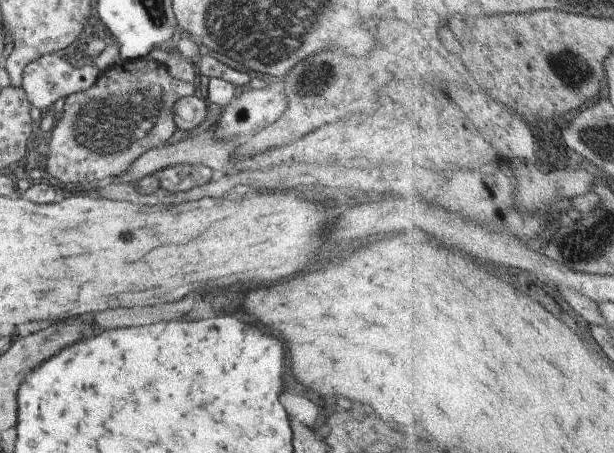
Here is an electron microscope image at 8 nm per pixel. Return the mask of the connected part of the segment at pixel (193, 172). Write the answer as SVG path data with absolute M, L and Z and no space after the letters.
M184 163L163 167L151 174L164 191L184 191L194 186L205 184L214 178L214 173L204 165Z

